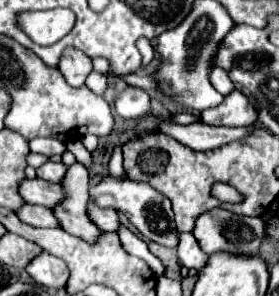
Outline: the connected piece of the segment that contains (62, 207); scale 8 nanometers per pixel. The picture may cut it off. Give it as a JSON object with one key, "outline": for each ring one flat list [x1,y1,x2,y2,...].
{"outline":[[77,162,69,166,67,174,61,180,63,188,63,200,53,208,55,218,59,220,59,226,67,230,73,236,79,236,87,242,97,240,99,232,91,220,87,220,85,206,89,200,89,174,87,170]]}

